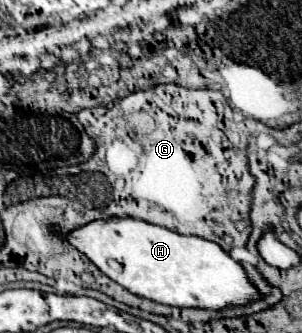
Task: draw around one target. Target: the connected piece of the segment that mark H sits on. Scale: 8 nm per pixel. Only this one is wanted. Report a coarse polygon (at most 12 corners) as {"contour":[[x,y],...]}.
{"contour":[[117,215],[55,233],[127,291],[225,309],[257,299],[217,243]]}

